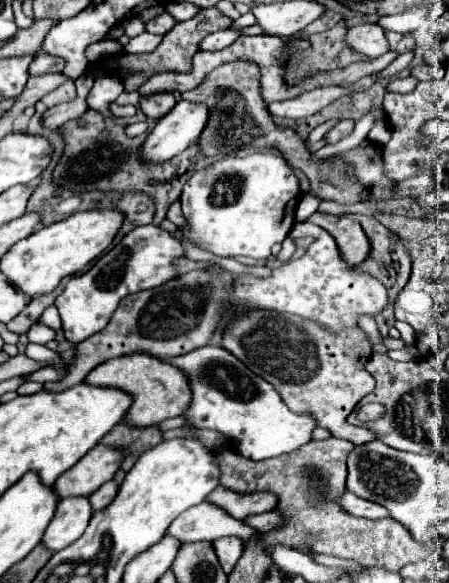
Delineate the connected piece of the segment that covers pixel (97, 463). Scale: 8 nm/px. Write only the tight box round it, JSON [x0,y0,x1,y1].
[53,444,123,498]

